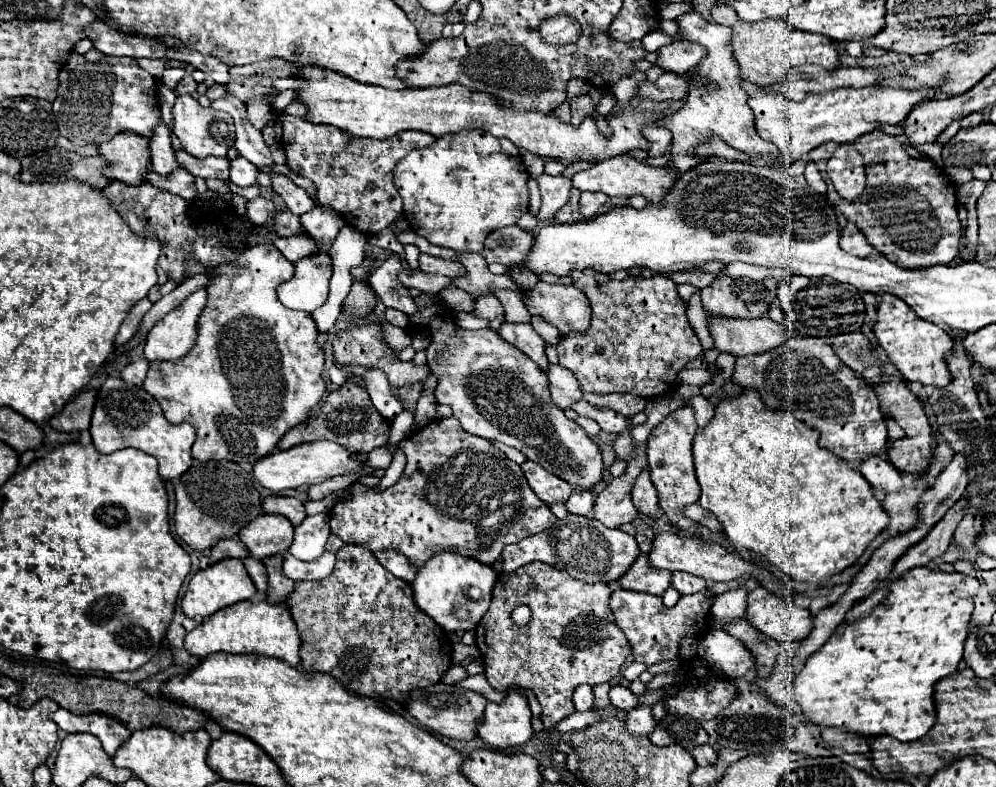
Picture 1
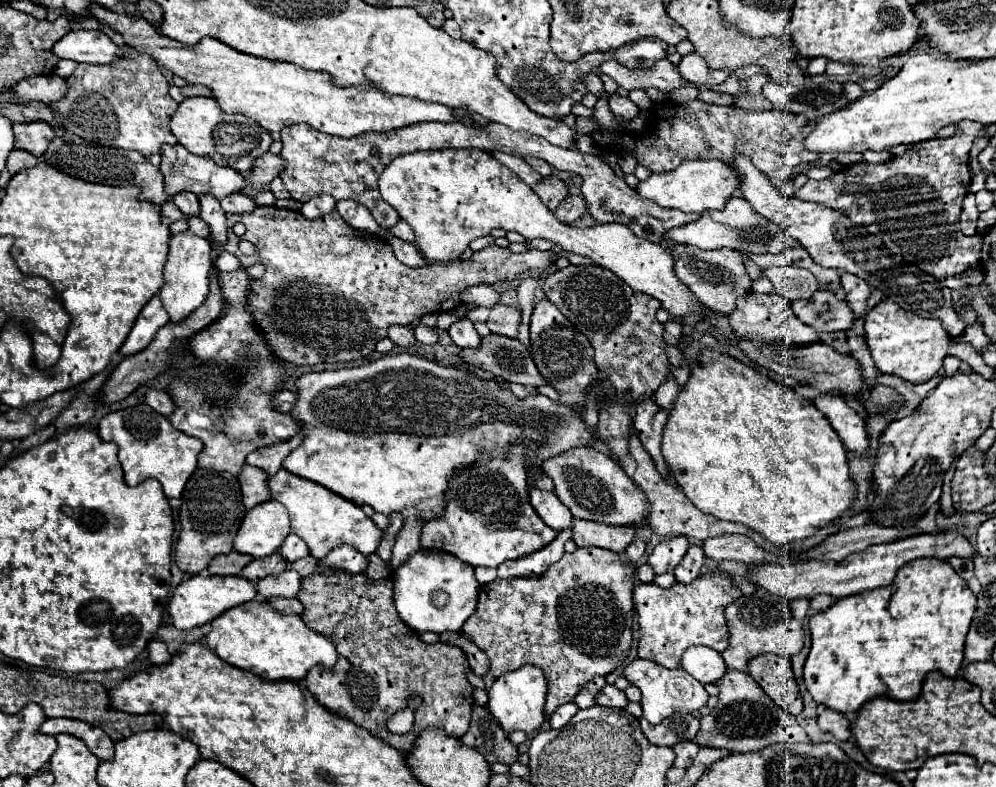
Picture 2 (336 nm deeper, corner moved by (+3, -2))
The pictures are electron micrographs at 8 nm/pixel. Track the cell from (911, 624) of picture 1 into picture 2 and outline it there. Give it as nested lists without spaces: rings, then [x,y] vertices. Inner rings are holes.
[[[917,558],[899,568],[893,586],[841,598],[809,620],[811,652],[805,662],[805,686],[815,702],[845,714],[857,712],[869,698],[881,694],[893,700],[915,700],[927,672],[939,670],[949,678],[957,676],[963,664],[965,636],[975,606],[975,594],[949,562],[939,558]]]

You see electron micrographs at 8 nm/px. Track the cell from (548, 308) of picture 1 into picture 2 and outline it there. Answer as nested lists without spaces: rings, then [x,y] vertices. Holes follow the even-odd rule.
[[[541,300],[535,304],[535,310],[531,316],[529,350],[539,374],[559,394],[581,394],[585,388],[593,386],[599,378],[599,370],[593,362],[593,346],[549,300]]]

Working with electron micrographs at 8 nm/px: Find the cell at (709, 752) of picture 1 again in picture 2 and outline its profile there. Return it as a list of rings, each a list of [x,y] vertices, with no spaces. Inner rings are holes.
[[[685,740],[685,742],[677,742],[671,746],[673,752],[675,752],[675,762],[673,766],[677,768],[689,768],[689,764],[693,764],[697,752],[699,752],[699,746],[691,740]]]

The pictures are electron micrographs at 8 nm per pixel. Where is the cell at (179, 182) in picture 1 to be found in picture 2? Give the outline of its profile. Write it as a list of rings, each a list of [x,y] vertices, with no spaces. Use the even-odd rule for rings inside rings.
[[[179,192],[173,196],[173,202],[185,216],[199,216],[199,198],[195,194]]]

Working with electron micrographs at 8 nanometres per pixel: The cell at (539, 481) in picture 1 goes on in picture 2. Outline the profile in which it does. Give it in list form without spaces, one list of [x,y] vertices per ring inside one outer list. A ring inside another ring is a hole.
[[[531,488],[529,492],[531,506],[539,514],[539,518],[553,530],[561,532],[565,528],[571,528],[571,512],[561,504],[561,500],[553,492],[545,492],[539,488]]]

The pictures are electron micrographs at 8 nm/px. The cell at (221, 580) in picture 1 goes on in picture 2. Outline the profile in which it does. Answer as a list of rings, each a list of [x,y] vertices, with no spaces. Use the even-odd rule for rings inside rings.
[[[197,574],[197,576],[189,578],[187,582],[181,582],[175,588],[175,592],[169,600],[169,614],[171,614],[175,628],[191,630],[191,628],[205,626],[205,624],[213,622],[217,616],[221,616],[223,612],[227,612],[239,604],[255,600],[255,596],[257,596],[255,584],[245,578],[239,578],[239,576],[199,576]]]

